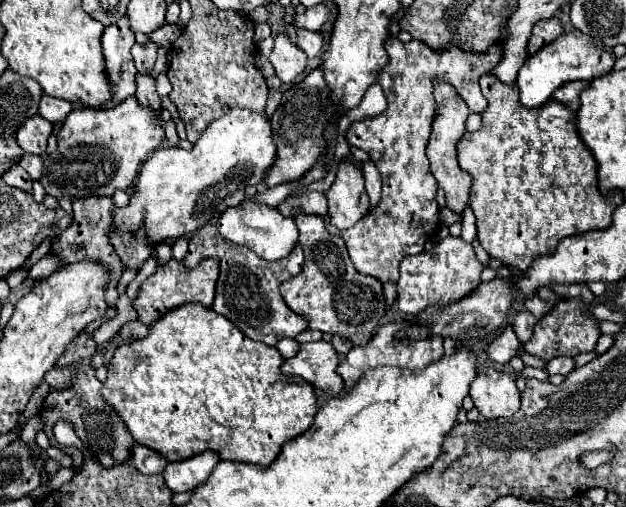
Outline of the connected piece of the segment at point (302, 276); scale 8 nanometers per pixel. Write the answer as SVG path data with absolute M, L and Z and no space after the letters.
M297 215L299 243L305 253L305 263L299 275L281 283L281 295L291 311L307 321L307 329L319 329L329 335L343 335L353 345L371 341L375 327L385 315L383 285L377 279L355 271L341 237L331 237L319 215Z

